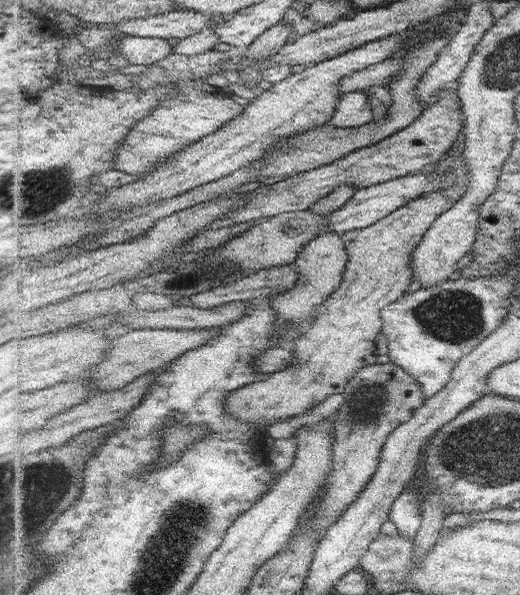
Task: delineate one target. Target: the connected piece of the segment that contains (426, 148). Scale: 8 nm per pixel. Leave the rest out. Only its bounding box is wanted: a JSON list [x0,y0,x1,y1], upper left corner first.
[213,85,463,228]

